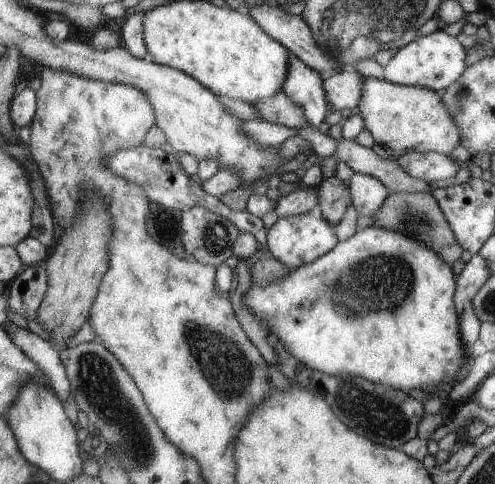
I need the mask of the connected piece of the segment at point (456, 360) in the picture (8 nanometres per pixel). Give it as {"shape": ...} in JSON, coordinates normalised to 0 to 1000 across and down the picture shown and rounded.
{"shape":[[[754,465],[723,471],[709,492],[685,498],[677,512],[628,545],[590,556],[576,574],[564,574],[539,591],[509,587],[491,607],[491,628],[612,756],[648,764],[661,777],[701,769],[709,777],[729,777],[758,793],[822,812],[832,802],[889,802],[911,793],[931,769],[939,715],[927,682],[919,607],[915,562],[875,512],[814,479]]]}

